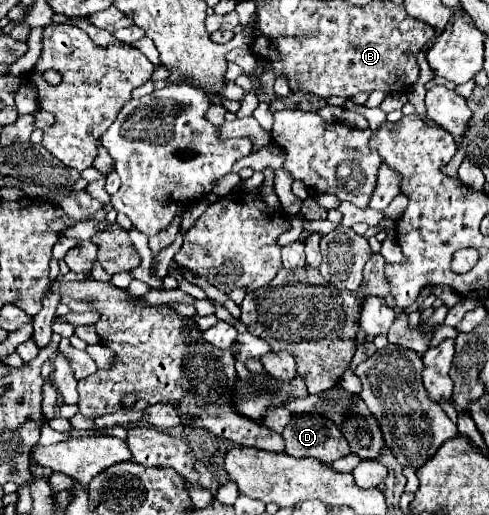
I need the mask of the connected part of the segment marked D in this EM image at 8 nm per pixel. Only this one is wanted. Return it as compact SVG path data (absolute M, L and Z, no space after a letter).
M295 414L283 430L285 452L295 458L317 458L325 464L351 454L343 432L319 414Z

